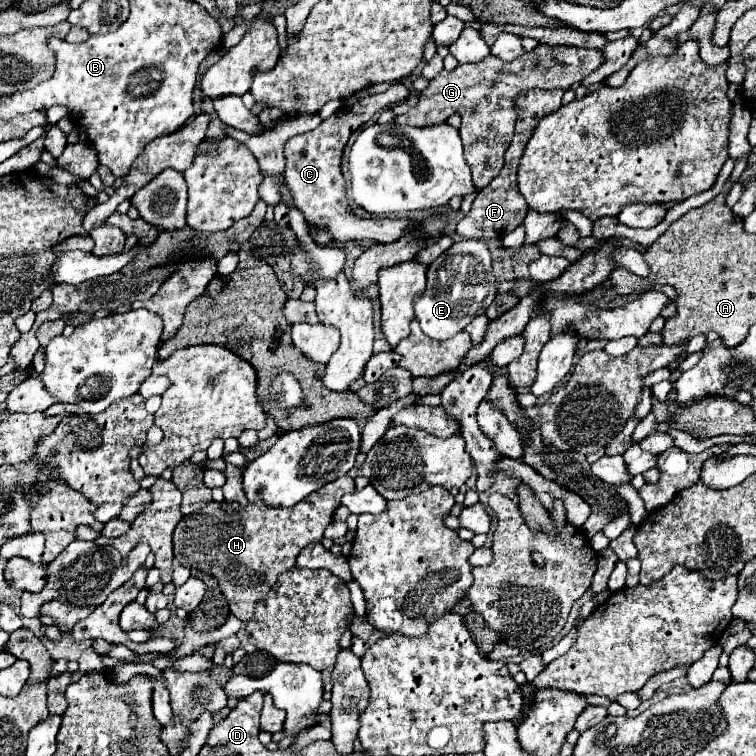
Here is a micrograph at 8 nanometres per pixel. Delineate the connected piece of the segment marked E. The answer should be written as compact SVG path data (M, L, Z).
M462 239L458 243L454 243L446 253L442 253L442 257L438 257L436 261L432 261L428 265L428 273L426 273L426 289L422 295L414 297L414 315L422 327L422 331L432 337L432 339L450 339L456 333L464 331L464 327L476 319L478 315L484 315L486 309L490 307L490 303L496 297L496 277L492 273L492 261L490 261L490 251L484 243L476 241L476 239Z

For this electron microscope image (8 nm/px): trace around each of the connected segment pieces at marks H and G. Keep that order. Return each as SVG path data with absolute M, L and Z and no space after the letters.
M344 475L292 507L268 507L264 501L254 501L246 507L236 501L210 501L204 509L182 517L176 525L174 557L188 569L210 573L224 591L230 611L238 619L250 621L256 605L274 587L278 575L294 567L294 561L304 547L324 539L324 529L332 523L334 509L340 505L342 495L354 491L354 479Z
M538 45L536 49L504 63L488 55L476 63L458 65L452 71L440 71L430 85L420 93L418 103L396 123L426 127L444 123L452 113L460 113L460 137L464 145L464 159L472 169L472 179L478 189L486 187L504 165L504 151L508 149L518 117L516 97L530 89L570 89L572 83L582 81L598 67L598 49L580 49L566 45Z

